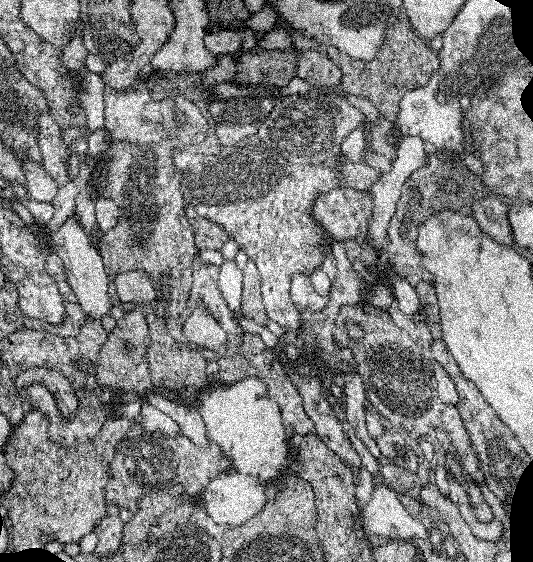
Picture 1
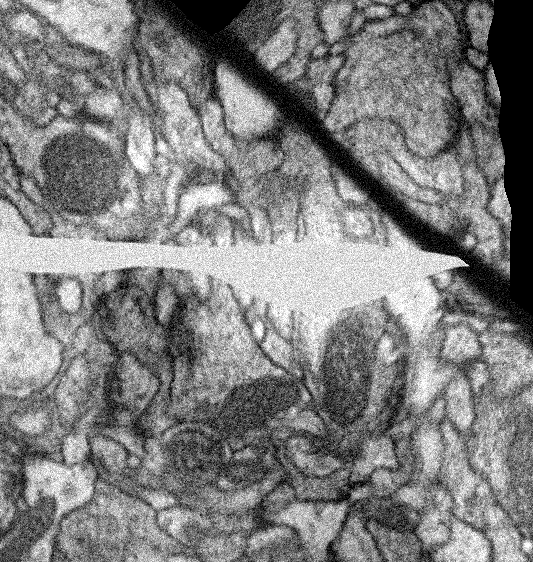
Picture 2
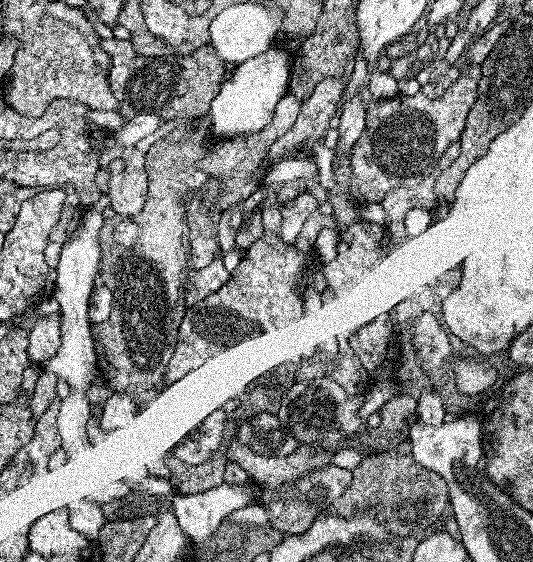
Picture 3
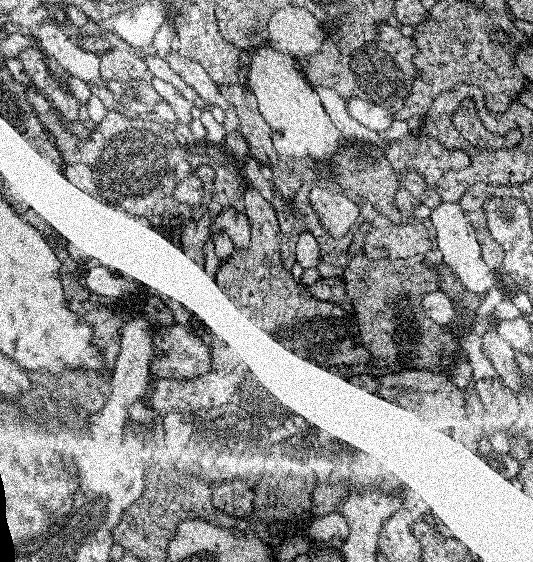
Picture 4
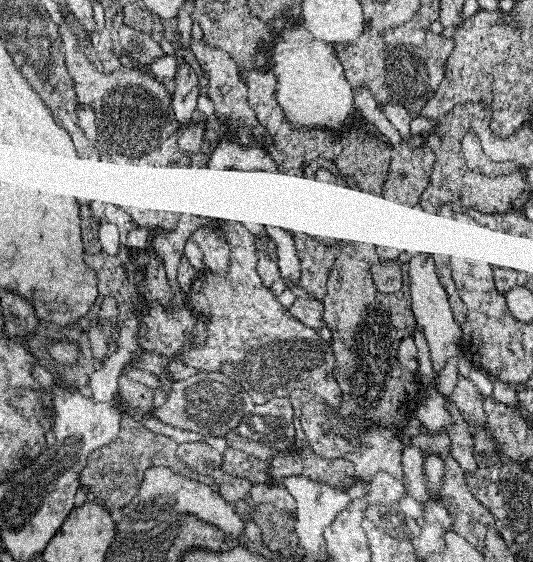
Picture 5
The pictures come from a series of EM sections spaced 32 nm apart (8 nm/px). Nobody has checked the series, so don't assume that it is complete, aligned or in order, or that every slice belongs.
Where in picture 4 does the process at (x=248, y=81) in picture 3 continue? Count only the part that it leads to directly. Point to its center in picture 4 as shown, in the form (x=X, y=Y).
(x=298, y=121)

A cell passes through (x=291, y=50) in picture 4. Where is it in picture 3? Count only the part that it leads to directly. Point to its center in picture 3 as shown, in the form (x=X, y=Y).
(x=239, y=32)

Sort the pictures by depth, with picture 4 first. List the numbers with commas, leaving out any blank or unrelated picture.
4, 1, 5, 2, 3

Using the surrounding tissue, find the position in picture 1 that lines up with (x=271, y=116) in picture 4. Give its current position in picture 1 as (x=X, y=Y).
(x=266, y=410)

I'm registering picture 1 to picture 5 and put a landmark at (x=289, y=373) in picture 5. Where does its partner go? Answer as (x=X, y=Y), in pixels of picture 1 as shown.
(x=223, y=168)

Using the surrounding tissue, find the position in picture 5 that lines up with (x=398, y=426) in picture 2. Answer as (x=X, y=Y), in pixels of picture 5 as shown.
(x=409, y=436)

